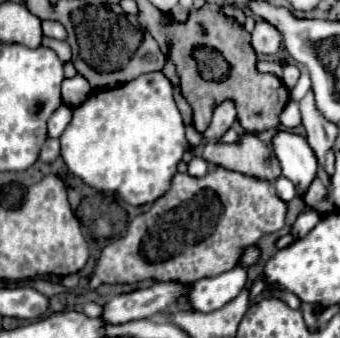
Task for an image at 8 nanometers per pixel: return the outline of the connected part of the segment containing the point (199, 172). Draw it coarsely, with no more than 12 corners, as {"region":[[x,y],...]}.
{"region":[[200,156],[188,162],[190,176],[204,176],[208,162]]}

